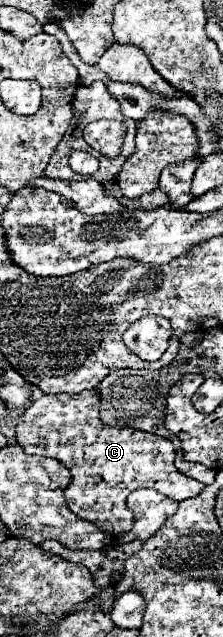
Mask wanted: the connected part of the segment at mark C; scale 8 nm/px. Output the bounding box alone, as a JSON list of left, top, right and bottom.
[16,391,206,537]

